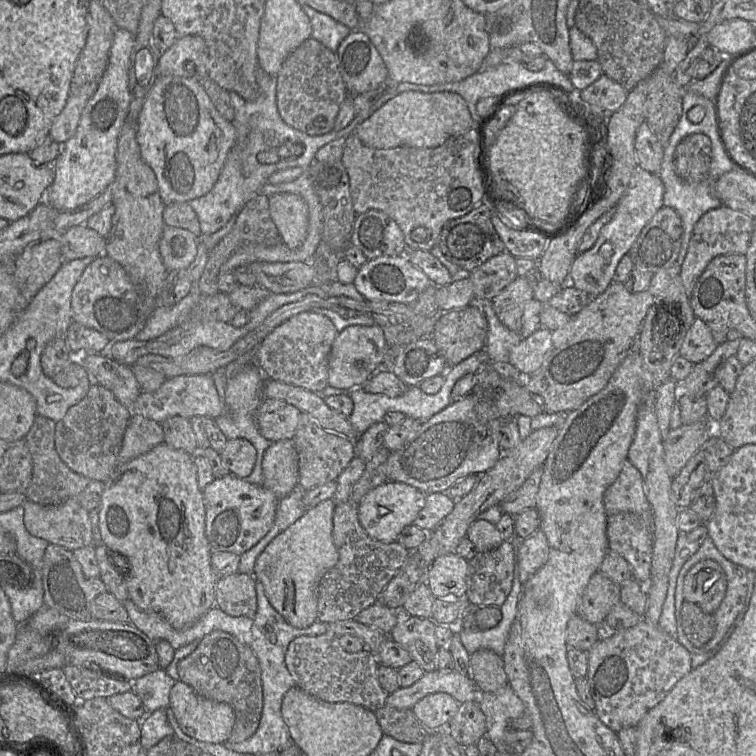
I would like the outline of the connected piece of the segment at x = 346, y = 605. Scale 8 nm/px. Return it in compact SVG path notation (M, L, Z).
M352 500L335 505L332 538L339 560L322 576L317 590L317 621L325 624L353 620L362 610L373 605L409 555L409 551L397 541L383 543L371 538L362 528L358 504Z

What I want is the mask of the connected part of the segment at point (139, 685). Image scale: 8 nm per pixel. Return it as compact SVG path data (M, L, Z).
M158 669L133 681L132 691L142 700L146 714L150 714L169 706L170 691L175 683L165 670Z

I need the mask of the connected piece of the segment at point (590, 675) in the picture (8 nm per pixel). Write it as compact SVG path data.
M644 619L631 628L616 631L611 638L598 640L587 654L586 678L595 702L594 711L599 719L616 733L623 728L636 726L645 714L663 700L675 684L692 670L691 653L658 625Z

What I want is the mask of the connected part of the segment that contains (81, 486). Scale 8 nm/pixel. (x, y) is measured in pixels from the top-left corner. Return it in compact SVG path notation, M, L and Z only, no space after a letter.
M37 415L25 436L32 457L32 480L25 493L26 498L41 505L59 505L68 499L76 499L88 511L100 507L105 482L86 478L71 470L60 458L55 447L56 422Z

